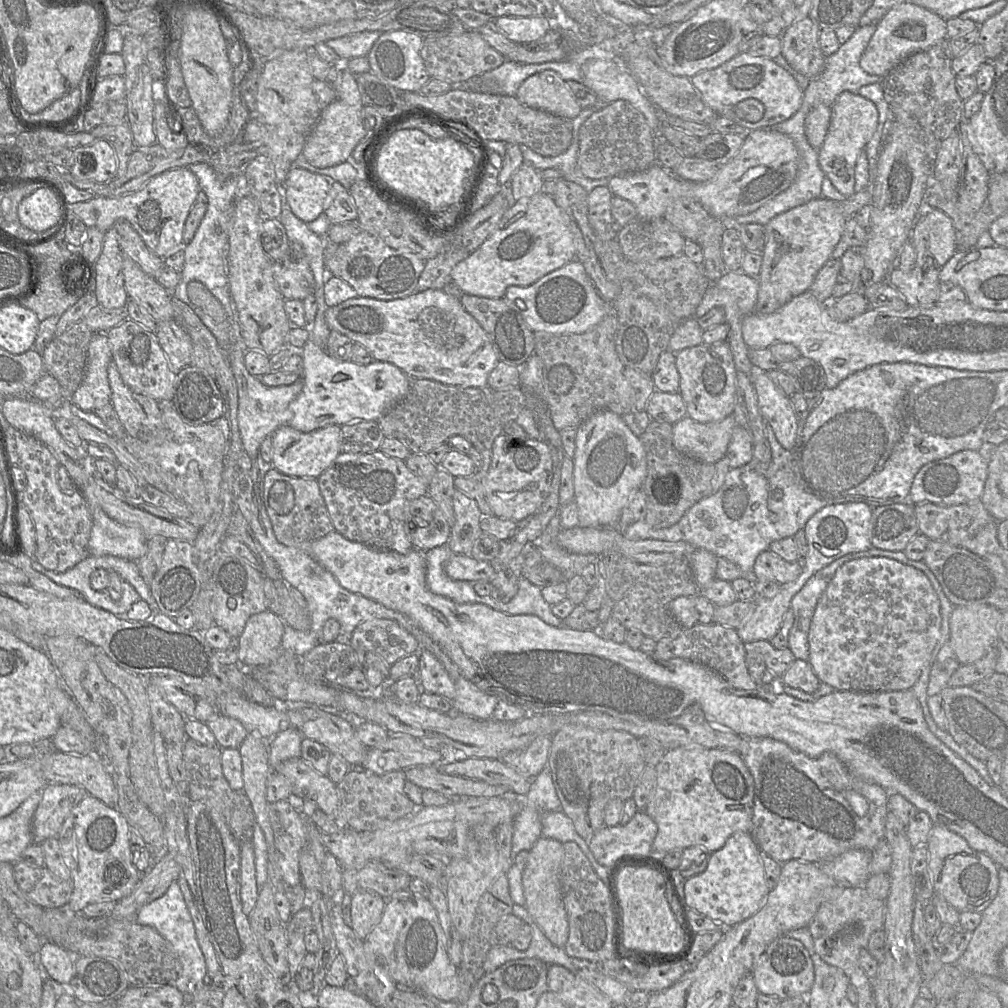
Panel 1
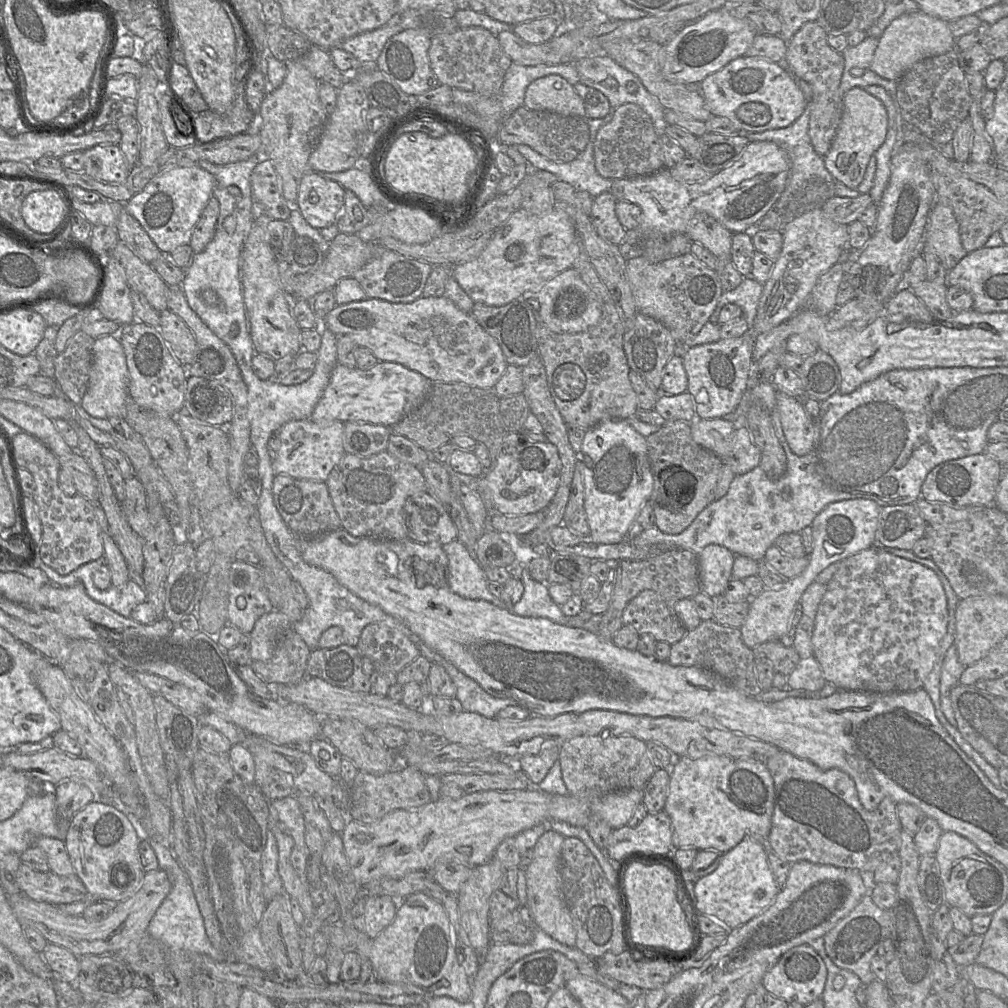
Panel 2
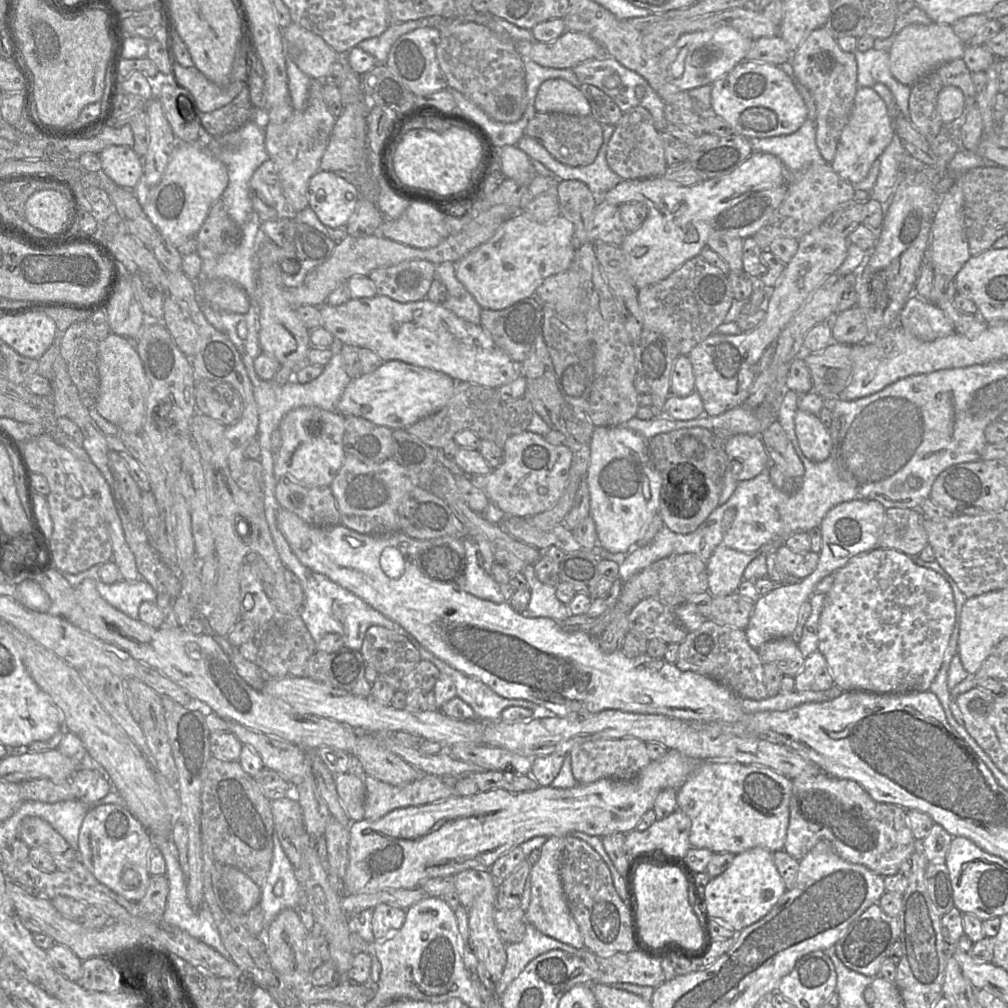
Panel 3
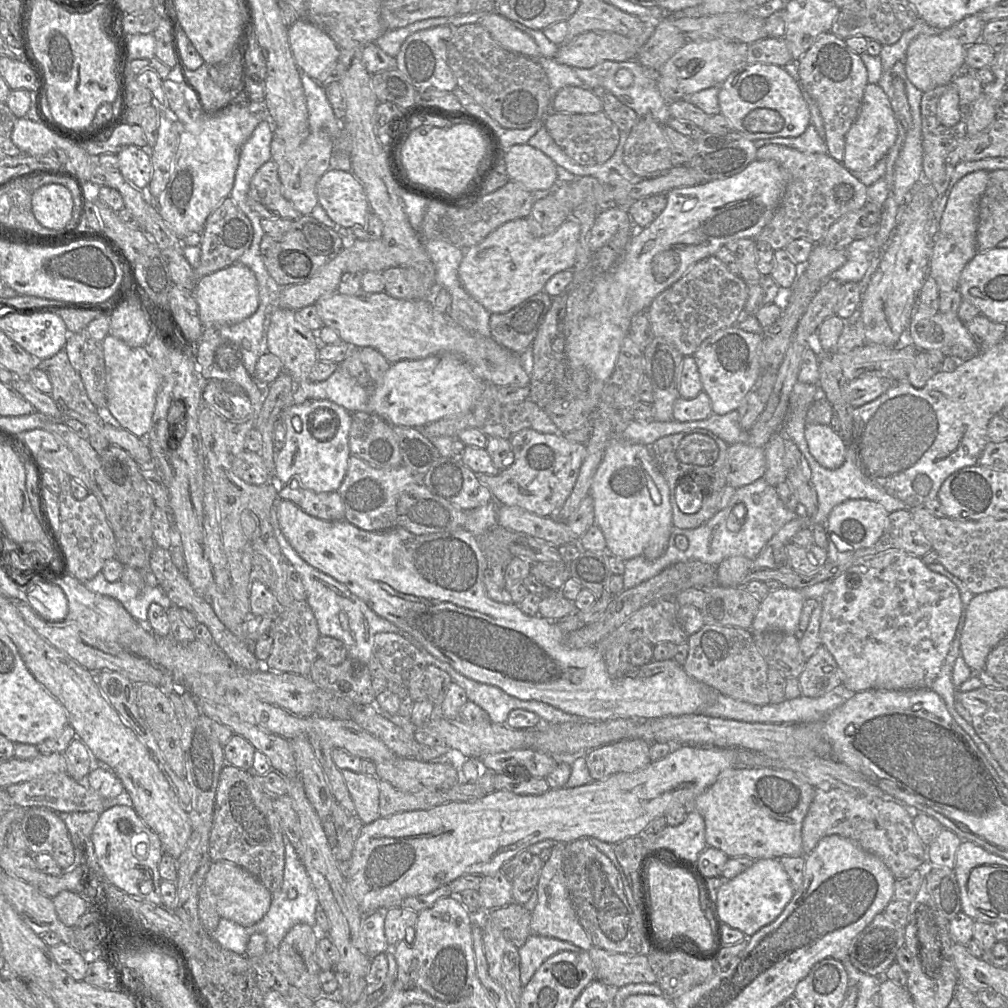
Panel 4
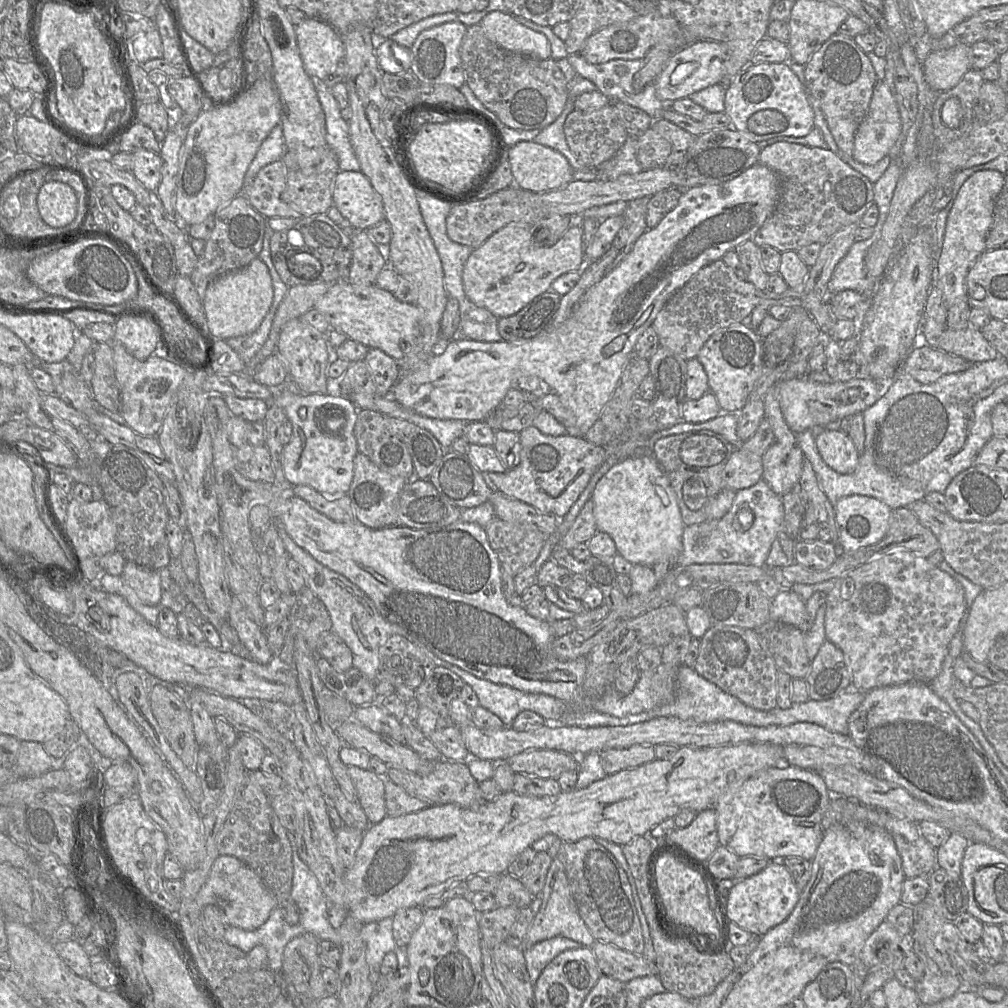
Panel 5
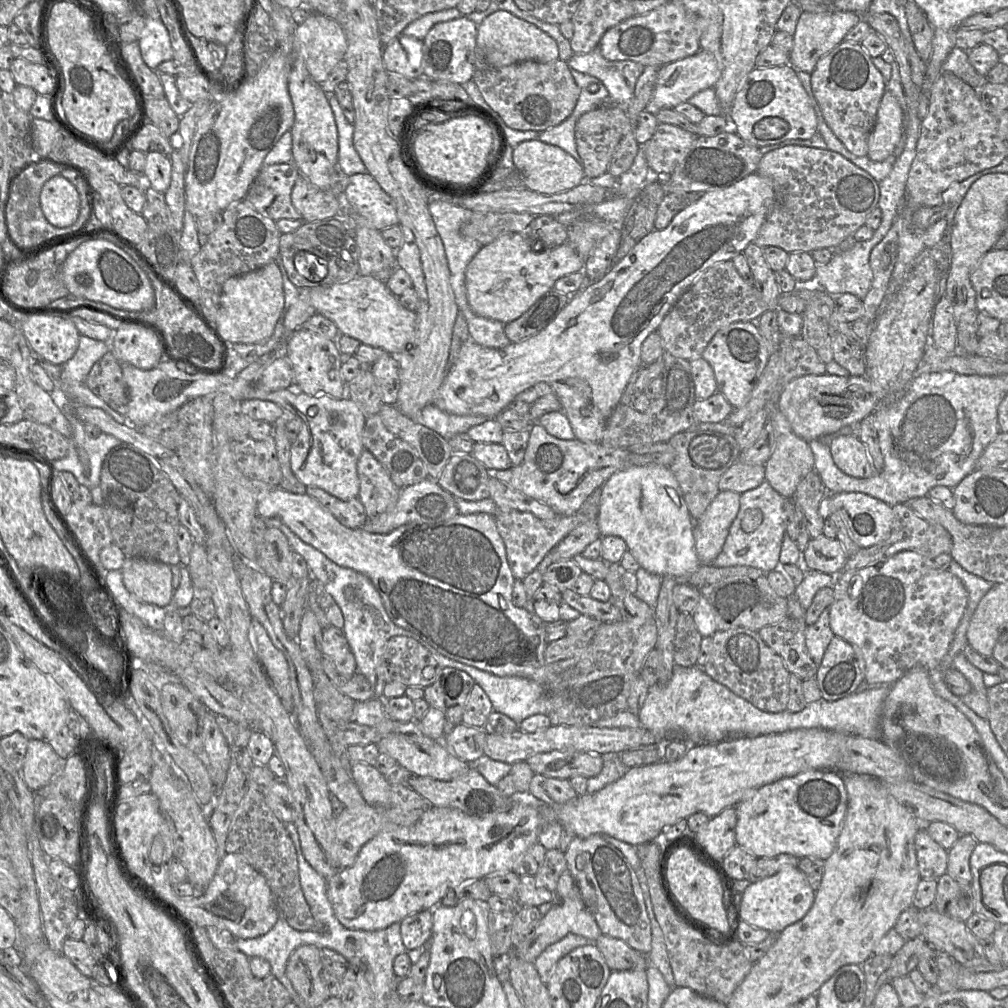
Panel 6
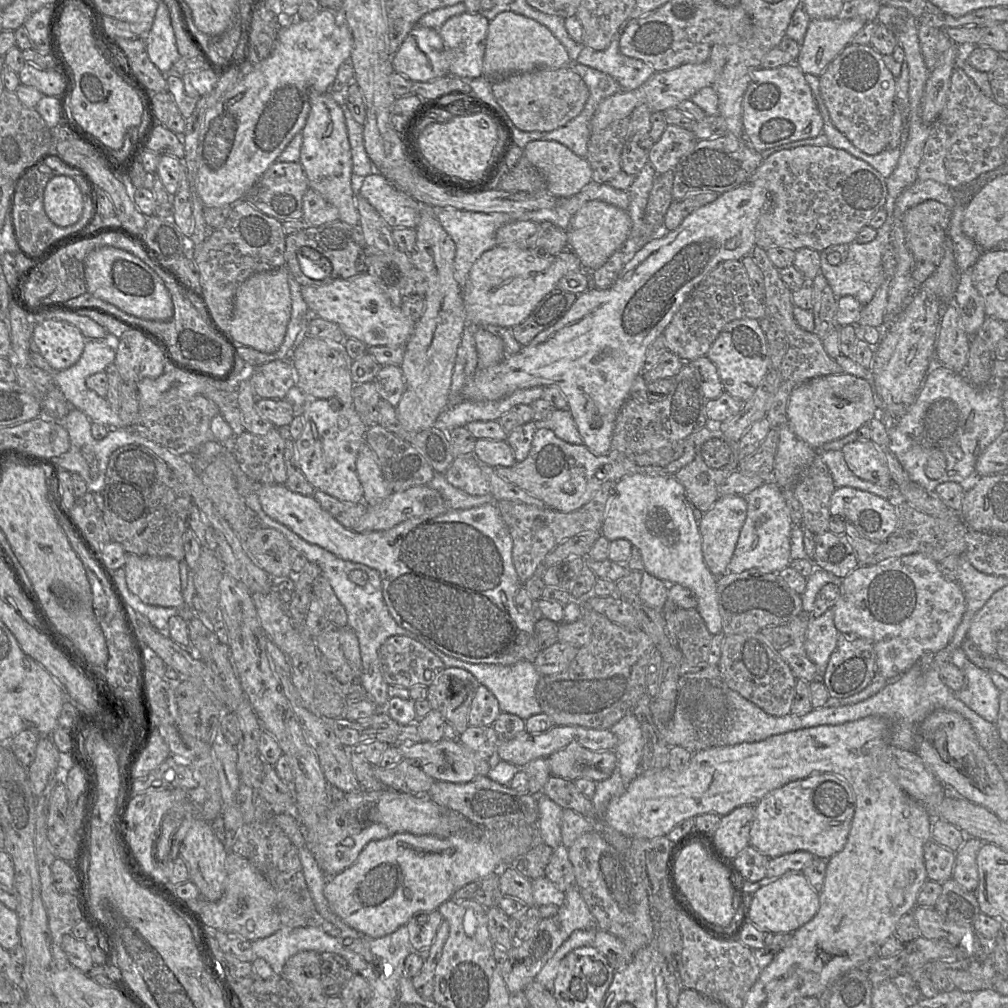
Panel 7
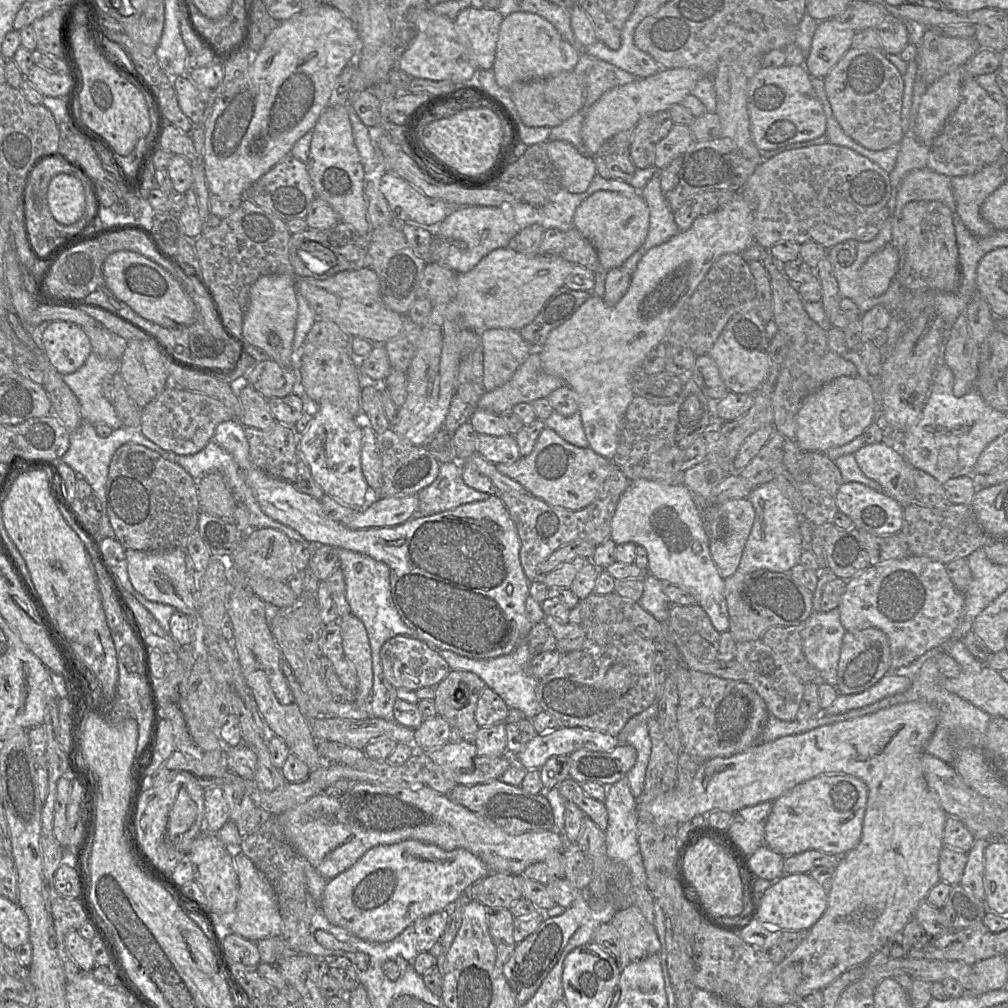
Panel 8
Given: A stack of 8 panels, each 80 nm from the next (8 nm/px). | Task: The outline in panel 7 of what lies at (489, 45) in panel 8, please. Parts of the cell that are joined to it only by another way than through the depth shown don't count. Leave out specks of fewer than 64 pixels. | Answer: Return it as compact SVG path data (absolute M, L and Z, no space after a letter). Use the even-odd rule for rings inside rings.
M480 12L451 17L439 29L445 49L451 54L449 74L462 79L483 75L483 58L490 20Z

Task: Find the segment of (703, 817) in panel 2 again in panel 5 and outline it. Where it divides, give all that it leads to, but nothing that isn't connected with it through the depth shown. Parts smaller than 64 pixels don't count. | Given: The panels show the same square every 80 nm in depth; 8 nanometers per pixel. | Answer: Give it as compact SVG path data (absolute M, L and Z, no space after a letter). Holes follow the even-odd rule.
M790 765L766 769L747 779L739 787L726 791L711 807L717 816L716 828L720 846L740 858L757 856L771 860L784 860L799 857L812 860L824 836L822 819L832 796L816 771Z

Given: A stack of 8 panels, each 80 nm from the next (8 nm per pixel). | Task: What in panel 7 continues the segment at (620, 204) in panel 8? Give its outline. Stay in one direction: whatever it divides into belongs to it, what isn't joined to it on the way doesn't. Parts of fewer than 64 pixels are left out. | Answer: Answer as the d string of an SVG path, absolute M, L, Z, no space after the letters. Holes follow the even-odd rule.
M601 200L586 202L572 217L568 231L568 247L580 259L582 268L594 271L620 249L628 239L632 220L627 210Z

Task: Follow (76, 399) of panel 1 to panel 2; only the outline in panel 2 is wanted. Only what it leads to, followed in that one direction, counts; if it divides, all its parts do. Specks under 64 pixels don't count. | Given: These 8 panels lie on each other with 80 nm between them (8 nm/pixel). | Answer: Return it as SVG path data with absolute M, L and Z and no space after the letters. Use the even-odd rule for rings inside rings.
M113 335L99 337L94 340L92 348L92 364L89 373L87 391L80 406L90 415L109 419L110 417L123 417L124 409L129 395L129 374L126 357L119 340Z

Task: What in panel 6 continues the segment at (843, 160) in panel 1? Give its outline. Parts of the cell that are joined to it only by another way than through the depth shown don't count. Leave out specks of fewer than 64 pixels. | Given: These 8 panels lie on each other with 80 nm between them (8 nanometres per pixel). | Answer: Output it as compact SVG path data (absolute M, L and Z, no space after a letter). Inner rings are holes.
M885 91L878 106L876 121L867 141L867 157L883 161L893 154L905 129L906 117L897 99Z

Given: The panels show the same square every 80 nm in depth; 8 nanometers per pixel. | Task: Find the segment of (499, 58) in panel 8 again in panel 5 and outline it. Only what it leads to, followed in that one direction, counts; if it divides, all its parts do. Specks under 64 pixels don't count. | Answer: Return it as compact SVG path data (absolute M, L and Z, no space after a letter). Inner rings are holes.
M490 12L484 16L480 24L487 37L504 50L532 59L551 58L551 47L547 37L518 23L510 13Z

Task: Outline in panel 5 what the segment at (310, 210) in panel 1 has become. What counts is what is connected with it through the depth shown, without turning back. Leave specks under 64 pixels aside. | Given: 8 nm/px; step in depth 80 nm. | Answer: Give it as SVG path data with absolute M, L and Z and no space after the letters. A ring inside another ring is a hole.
M360 171L338 172L333 206L357 230L367 230L385 220L381 196Z

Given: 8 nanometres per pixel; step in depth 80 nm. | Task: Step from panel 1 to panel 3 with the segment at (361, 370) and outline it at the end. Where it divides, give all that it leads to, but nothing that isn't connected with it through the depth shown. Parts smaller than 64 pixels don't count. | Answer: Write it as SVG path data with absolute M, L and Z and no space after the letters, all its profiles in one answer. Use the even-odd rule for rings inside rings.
M399 360L383 362L374 372L351 379L336 407L343 416L365 418L391 430L406 429L420 419L441 410L453 394L455 380L430 368Z

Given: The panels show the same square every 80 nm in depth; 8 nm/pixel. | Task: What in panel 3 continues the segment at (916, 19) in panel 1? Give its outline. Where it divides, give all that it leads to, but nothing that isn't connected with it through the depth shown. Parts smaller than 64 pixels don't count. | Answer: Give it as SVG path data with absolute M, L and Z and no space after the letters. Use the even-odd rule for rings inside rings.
M930 23L905 26L894 37L888 53L892 76L906 86L913 86L919 79L939 66L955 59L962 59L966 45L954 34L951 26Z

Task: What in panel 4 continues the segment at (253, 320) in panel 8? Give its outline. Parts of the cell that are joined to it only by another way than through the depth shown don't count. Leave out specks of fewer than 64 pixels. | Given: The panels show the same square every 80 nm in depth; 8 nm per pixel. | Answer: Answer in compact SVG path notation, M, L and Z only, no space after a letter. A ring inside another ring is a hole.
M234 263L199 279L193 289L193 296L199 308L203 329L204 327L218 329L223 325L240 323L253 315L259 306L256 277L251 269L241 263Z

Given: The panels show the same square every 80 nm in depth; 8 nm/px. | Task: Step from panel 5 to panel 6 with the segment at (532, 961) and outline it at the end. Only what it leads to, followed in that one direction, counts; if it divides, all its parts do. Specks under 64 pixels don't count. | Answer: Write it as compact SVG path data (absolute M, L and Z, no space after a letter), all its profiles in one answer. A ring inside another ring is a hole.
M568 934L560 941L547 947L533 962L536 972L539 975L540 981L545 984L549 982L549 978L552 976L554 967L556 967L558 961L567 955L572 950L588 945L590 942L588 939L575 935Z

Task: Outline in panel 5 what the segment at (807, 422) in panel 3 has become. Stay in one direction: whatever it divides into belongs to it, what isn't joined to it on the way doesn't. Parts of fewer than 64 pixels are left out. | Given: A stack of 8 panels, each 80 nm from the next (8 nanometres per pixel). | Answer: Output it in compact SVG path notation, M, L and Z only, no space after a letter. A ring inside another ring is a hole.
M822 430L815 434L817 449L825 463L839 474L853 473L860 454L852 439L842 430Z

